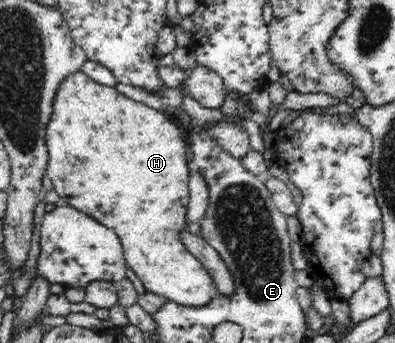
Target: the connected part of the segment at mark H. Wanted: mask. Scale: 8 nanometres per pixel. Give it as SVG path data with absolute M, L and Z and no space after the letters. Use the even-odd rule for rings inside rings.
M76 70L72 74L68 74L62 82L59 83L54 102L52 102L52 114L50 114L49 124L45 130L46 147L49 153L47 161L47 170L45 171L50 180L52 180L53 190L60 196L61 204L72 206L80 212L86 213L94 220L102 223L106 228L113 230L120 239L123 246L123 255L127 266L136 273L138 279L143 282L145 290L149 290L158 296L163 296L167 300L183 304L184 306L204 306L219 293L214 279L203 268L199 260L186 251L186 247L182 245L182 241L178 239L180 232L187 228L186 209L189 204L189 173L188 160L186 159L186 142L184 142L182 134L178 126L174 124L171 116L150 108L145 104L136 102L126 95L118 92L116 87L109 87L95 80L92 80L86 73Z

